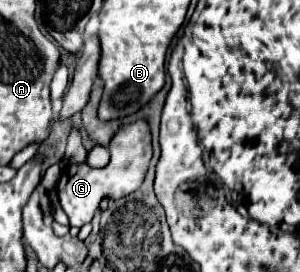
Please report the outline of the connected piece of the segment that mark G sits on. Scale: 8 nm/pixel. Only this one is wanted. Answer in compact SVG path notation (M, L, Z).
M137 121L133 125L123 127L113 137L113 141L109 145L109 153L111 153L111 161L103 169L93 169L89 165L75 165L75 163L65 165L61 179L57 183L57 195L59 195L59 203L61 203L63 211L69 217L71 227L81 227L81 225L89 223L103 197L121 199L123 195L129 195L131 191L135 191L135 187L141 185L141 181L147 173L147 167L149 167L149 159L151 159L149 125L145 121Z

